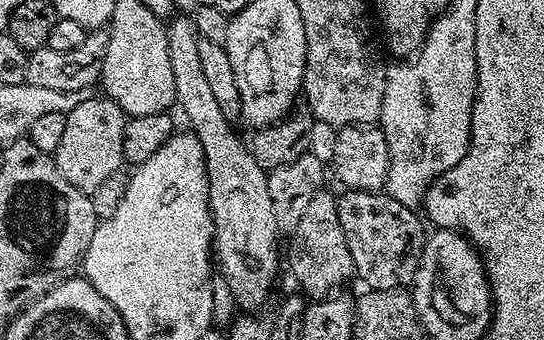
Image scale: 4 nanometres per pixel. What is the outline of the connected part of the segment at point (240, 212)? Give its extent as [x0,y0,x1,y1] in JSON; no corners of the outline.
[168,18,281,312]

